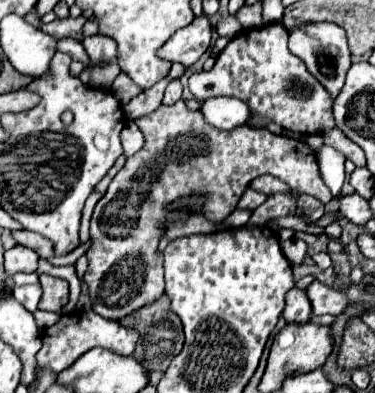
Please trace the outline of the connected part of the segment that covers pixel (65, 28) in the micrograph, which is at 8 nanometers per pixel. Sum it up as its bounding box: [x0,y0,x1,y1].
[42,16,86,40]

